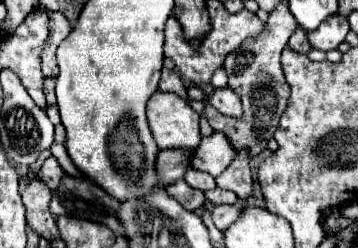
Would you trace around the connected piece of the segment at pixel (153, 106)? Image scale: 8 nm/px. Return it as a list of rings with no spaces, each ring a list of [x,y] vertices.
[[[158,90],[148,100],[148,124],[160,150],[198,148],[202,140],[198,120],[198,112],[194,112],[178,94]]]

